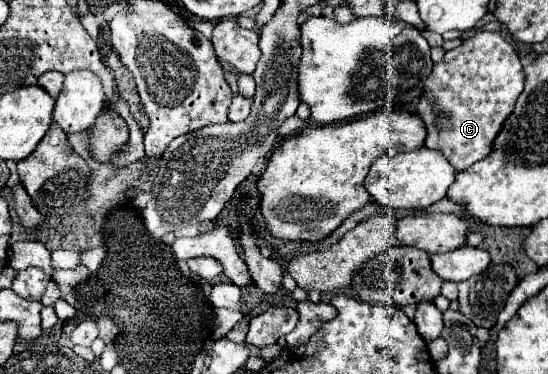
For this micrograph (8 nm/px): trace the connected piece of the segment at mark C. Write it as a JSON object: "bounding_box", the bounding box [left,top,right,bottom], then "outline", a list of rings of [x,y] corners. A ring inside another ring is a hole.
{"bounding_box":[418,30,524,170],"outline":[[[480,30],[472,38],[466,38],[456,50],[446,52],[444,62],[434,64],[432,74],[424,84],[424,92],[418,102],[418,116],[424,120],[428,136],[426,146],[444,154],[456,170],[464,170],[472,162],[478,162],[490,152],[490,146],[500,132],[502,122],[510,116],[516,98],[524,86],[524,72],[520,58],[510,42],[506,42],[498,32]]]}

